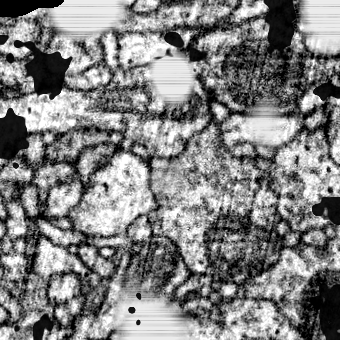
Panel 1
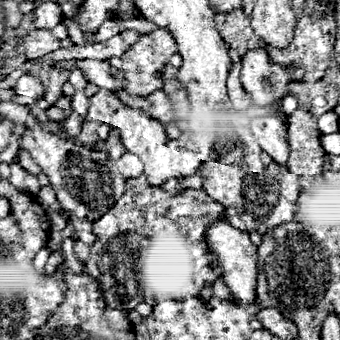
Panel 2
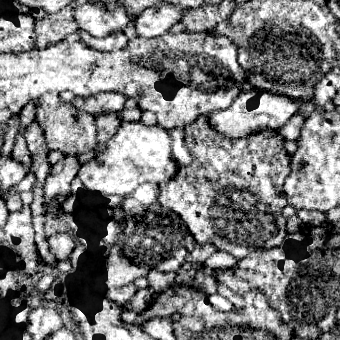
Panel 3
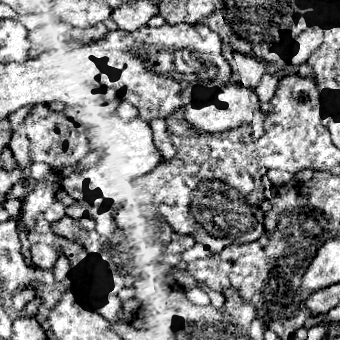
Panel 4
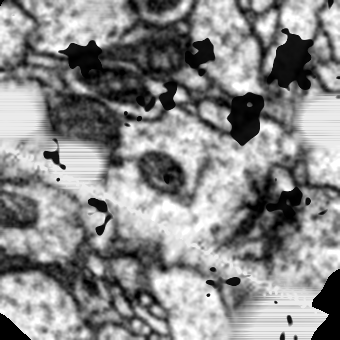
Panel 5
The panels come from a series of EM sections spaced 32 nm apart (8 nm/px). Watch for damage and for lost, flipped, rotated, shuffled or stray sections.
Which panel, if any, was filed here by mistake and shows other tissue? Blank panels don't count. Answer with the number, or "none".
5

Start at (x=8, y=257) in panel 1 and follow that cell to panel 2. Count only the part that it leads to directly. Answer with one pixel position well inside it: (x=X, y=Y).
(x=38, y=42)

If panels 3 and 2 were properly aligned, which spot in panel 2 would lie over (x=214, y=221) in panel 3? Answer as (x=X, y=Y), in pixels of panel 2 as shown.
(x=118, y=238)

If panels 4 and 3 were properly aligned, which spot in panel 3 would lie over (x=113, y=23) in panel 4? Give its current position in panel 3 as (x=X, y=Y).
(x=131, y=32)

